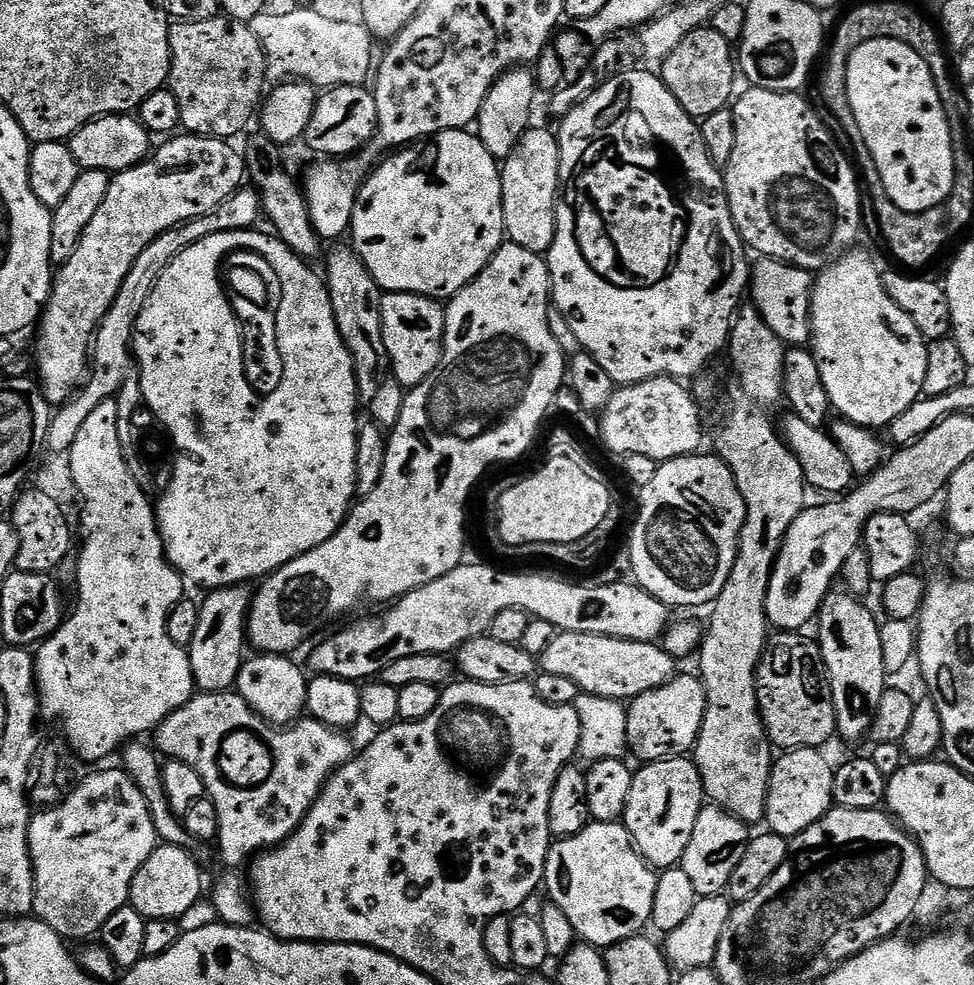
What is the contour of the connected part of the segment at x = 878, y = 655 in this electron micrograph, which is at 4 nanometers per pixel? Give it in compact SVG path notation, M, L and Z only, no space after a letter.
M833 590L818 613L820 657L834 698L836 736L848 744L856 744L871 733L878 706L882 706L882 698L890 687L890 674L886 662L882 662L881 621L864 603L847 590Z

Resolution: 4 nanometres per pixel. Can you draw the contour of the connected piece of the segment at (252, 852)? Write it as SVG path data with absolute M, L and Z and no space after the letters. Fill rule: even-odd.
M200 692L193 695L174 714L170 714L157 726L154 747L161 757L186 762L202 778L207 799L214 802L218 810L220 835L220 860L228 868L247 865L257 854L275 848L304 821L310 806L320 797L324 783L338 769L352 759L351 735L326 726L320 720L301 718L287 727L277 727L264 720L239 692Z

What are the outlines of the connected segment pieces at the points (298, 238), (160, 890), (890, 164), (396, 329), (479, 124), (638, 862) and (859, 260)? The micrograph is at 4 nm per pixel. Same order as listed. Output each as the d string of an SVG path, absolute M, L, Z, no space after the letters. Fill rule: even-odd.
M257 134L248 144L246 151L246 172L257 192L260 193L260 204L263 215L273 224L275 235L292 252L305 258L313 258L320 252L322 241L314 230L308 198L299 183L292 181L290 173L284 169L284 160L280 157L281 145L276 144L270 137Z
M161 843L150 854L150 858L142 862L138 874L134 874L128 904L145 920L179 920L182 914L186 914L186 910L190 910L190 906L194 906L194 902L201 900L200 868L188 850L187 847L178 844Z
M898 39L868 40L864 44L856 45L854 54L850 54L848 73L846 74L846 86L848 87L852 116L858 122L858 130L862 130L864 146L870 150L870 154L874 158L874 166L878 166L880 181L884 183L884 189L890 199L895 202L898 207L907 212L925 212L941 204L952 192L952 187L956 181L956 151L952 149L952 131L948 125L948 115L942 106L942 98L938 94L936 79L928 63L905 41Z
M384 292L380 297L380 313L382 314L382 338L386 342L386 350L390 361L391 375L404 389L417 388L438 366L440 354L444 351L444 308L435 299L426 296L416 296L413 292Z
M513 66L496 79L496 84L486 94L482 110L476 115L474 128L486 150L490 150L497 162L507 160L521 138L528 133L528 129L533 127L532 107L536 104L536 92L538 93L537 73L528 66Z
M590 822L578 834L557 839L549 848L542 884L545 889L548 887L548 898L570 918L577 937L593 948L607 950L626 938L641 935L649 927L654 910L656 877L657 873L648 861L637 852L632 835L623 823Z
M849 250L840 257L834 264L829 264L823 272L815 277L812 285L812 339L810 341L810 351L813 358L818 362L818 371L822 373L822 384L826 386L826 394L830 398L833 409L839 413L843 419L850 424L856 424L860 428L870 428L873 430L887 429L888 425L902 414L902 410L909 408L916 400L921 399L924 383L926 382L926 358L928 357L929 341L925 340L923 334L910 322L910 314L886 294L886 286L881 269L876 269L876 264L864 252Z

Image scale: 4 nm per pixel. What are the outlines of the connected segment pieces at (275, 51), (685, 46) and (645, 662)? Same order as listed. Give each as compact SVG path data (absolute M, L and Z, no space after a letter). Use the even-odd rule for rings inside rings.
M308 6L284 14L270 13L268 10L260 12L250 23L254 34L263 44L267 77L271 81L299 80L317 89L327 90L338 85L363 85L364 80L371 77L376 44L364 25L325 19Z
M711 26L696 28L662 62L664 85L678 98L682 110L693 118L703 118L729 107L738 80L738 64L734 59L733 45Z
M557 631L554 642L538 657L546 674L570 678L581 692L598 694L611 700L631 702L678 675L677 657L671 656L659 643L650 640L623 640L589 632Z

